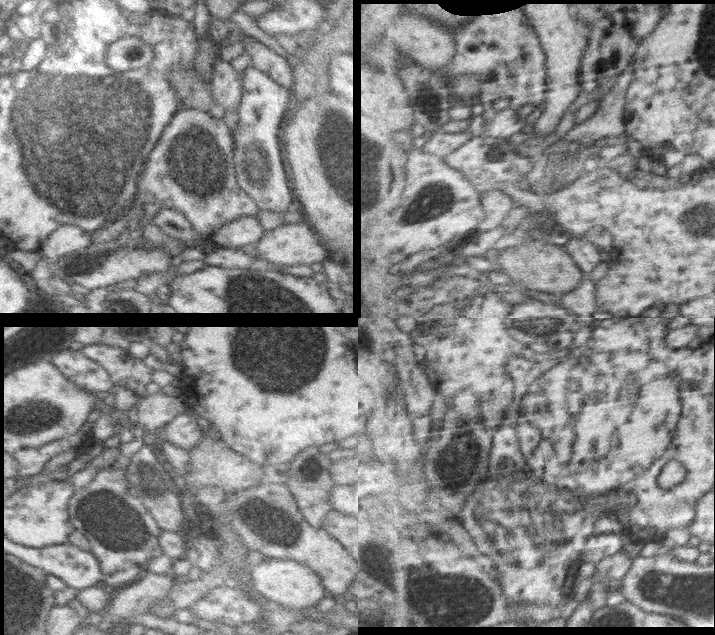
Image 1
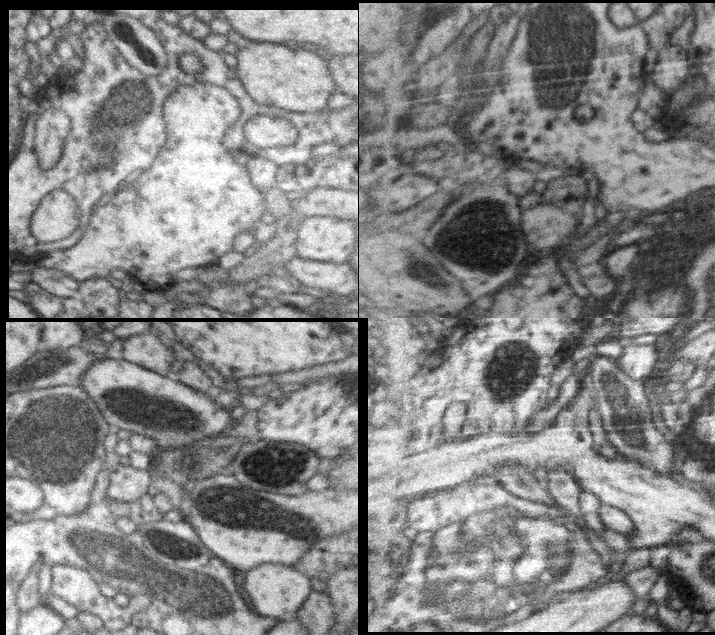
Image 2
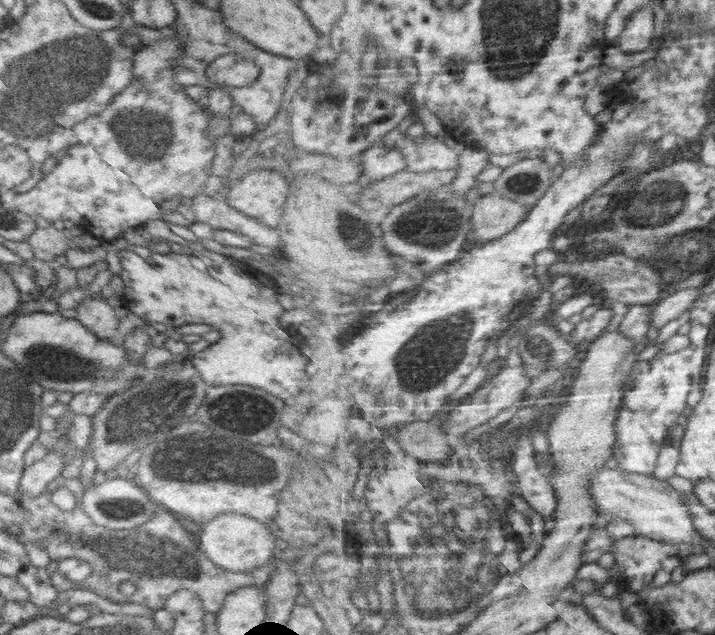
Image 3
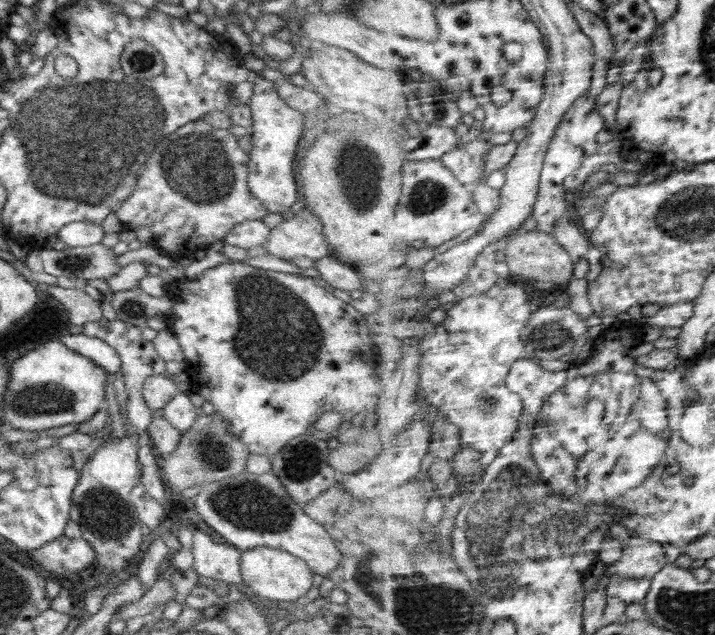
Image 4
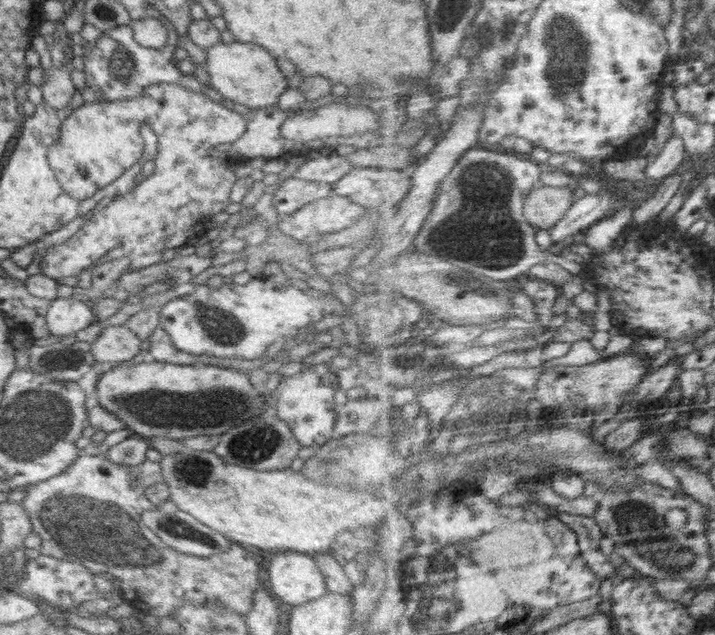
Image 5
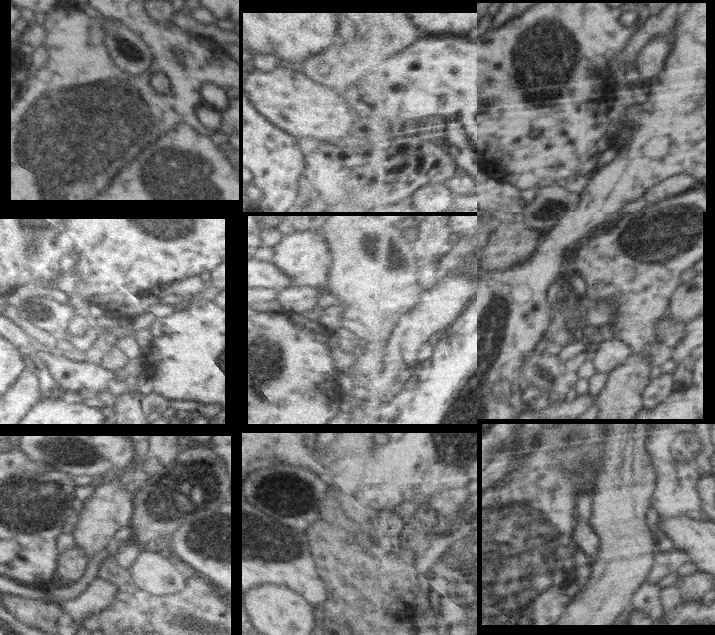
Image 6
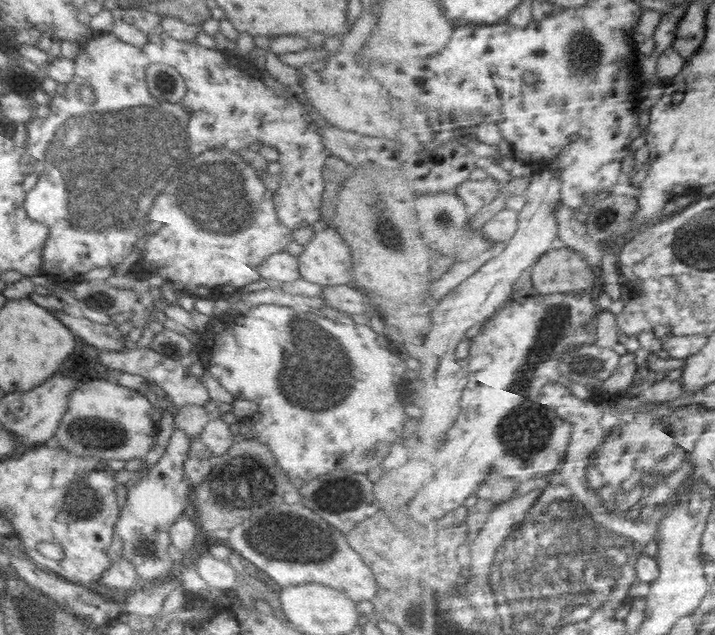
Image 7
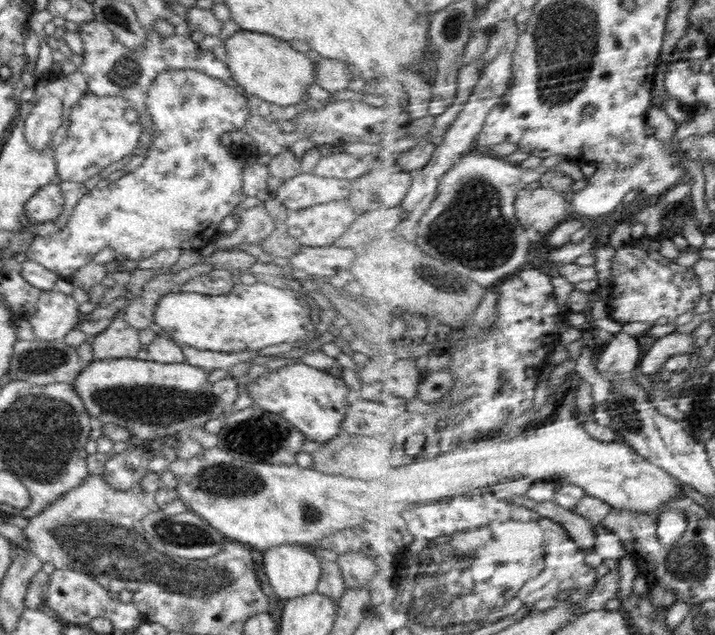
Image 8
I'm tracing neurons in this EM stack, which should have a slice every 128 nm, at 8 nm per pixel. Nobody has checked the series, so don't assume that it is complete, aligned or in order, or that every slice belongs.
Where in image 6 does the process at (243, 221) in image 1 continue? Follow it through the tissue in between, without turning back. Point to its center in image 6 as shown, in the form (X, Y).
(252, 274)

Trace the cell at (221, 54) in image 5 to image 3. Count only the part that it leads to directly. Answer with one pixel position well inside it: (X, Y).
(279, 25)

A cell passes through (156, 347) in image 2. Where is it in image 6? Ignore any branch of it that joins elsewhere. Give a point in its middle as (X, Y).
(128, 414)

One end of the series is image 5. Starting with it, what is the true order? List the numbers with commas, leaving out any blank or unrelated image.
5, 8, 2, 3, 6, 7, 4, 1

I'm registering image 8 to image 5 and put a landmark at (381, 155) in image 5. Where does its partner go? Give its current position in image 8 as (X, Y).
(381, 159)

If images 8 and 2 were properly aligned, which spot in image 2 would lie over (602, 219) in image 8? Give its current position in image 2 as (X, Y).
(610, 227)

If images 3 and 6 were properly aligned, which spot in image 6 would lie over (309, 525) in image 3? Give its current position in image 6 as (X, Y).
(349, 601)

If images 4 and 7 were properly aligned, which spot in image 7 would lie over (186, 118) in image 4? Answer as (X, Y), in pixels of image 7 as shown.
(208, 145)

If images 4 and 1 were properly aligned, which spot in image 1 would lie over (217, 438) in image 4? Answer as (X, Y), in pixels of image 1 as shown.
(219, 448)

